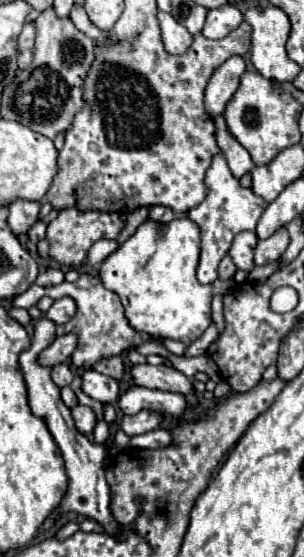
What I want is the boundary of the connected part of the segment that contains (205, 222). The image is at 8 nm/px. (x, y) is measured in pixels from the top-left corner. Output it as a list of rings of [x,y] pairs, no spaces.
[[[222,155],[214,157],[210,169],[206,171],[206,187],[208,187],[206,199],[186,213],[186,217],[200,227],[202,243],[200,243],[200,263],[198,263],[196,277],[202,285],[210,285],[212,281],[218,279],[218,263],[228,253],[232,239],[240,231],[246,229],[254,231],[262,211],[268,207],[268,203],[262,197],[258,197],[252,189],[244,189],[240,185],[240,181],[230,173],[226,159]]]

